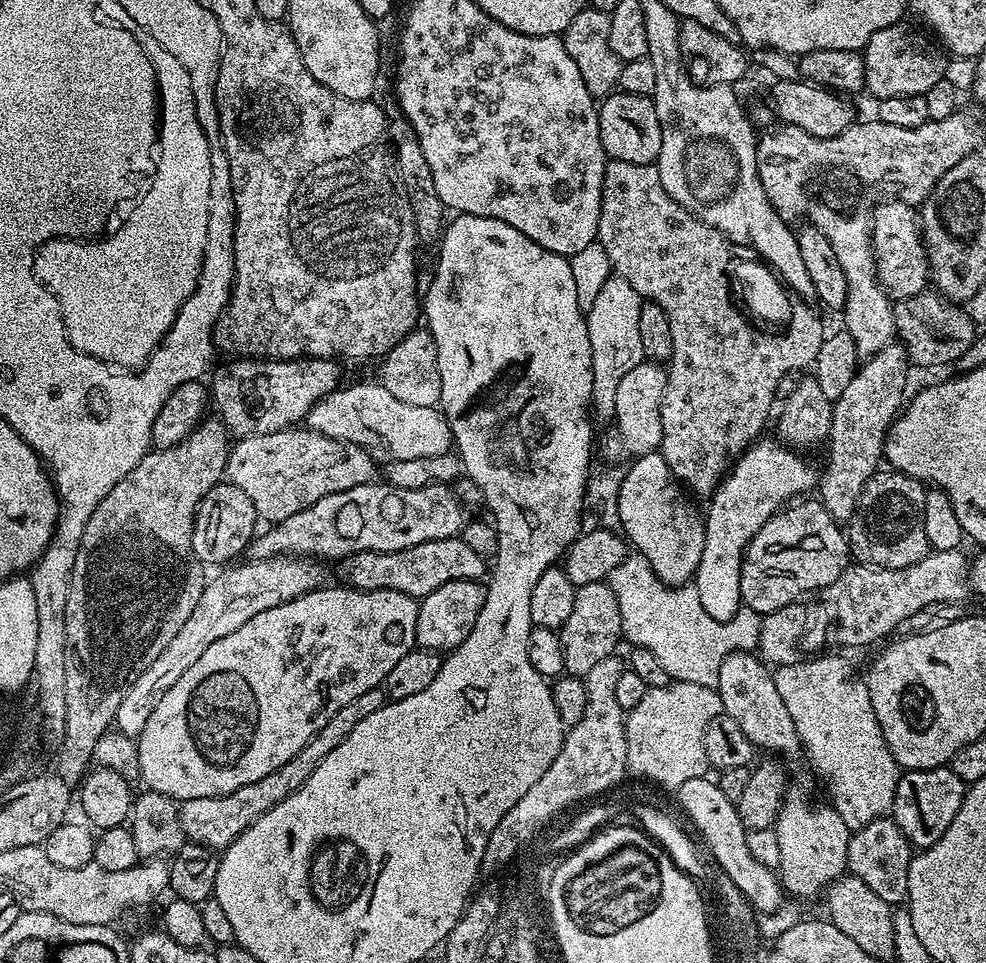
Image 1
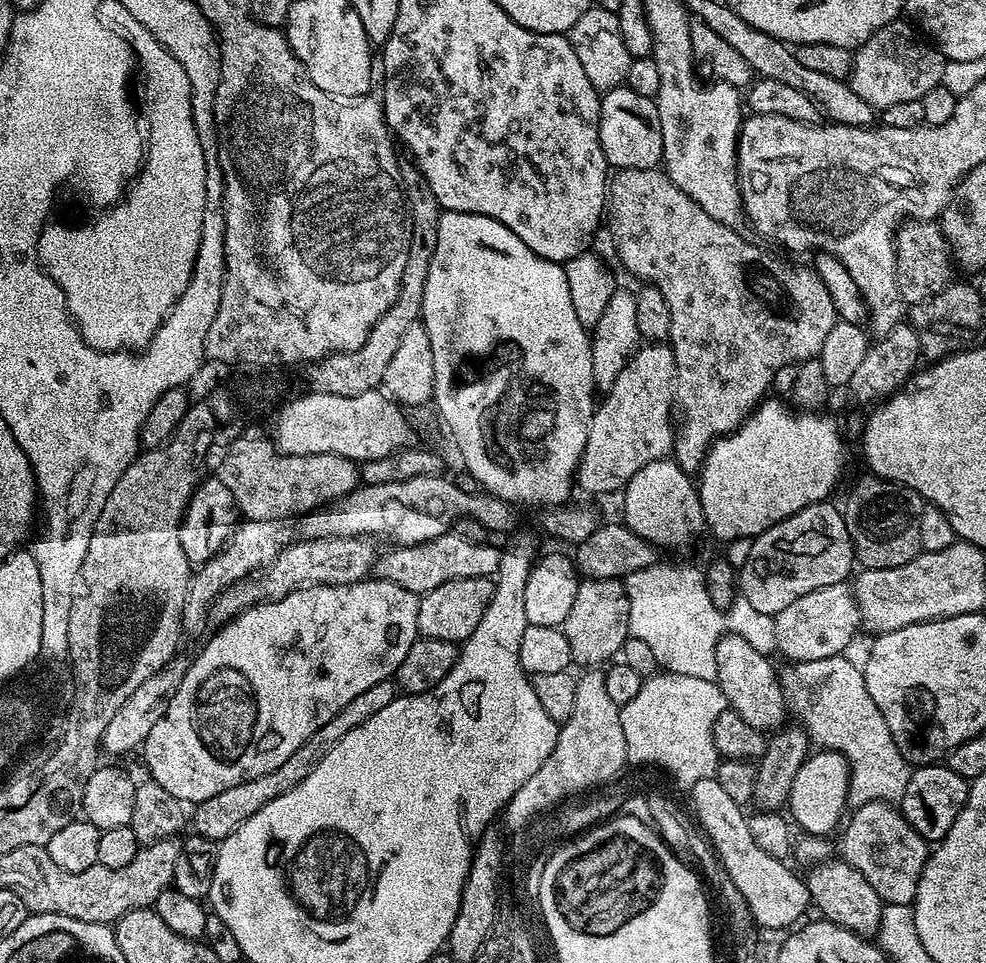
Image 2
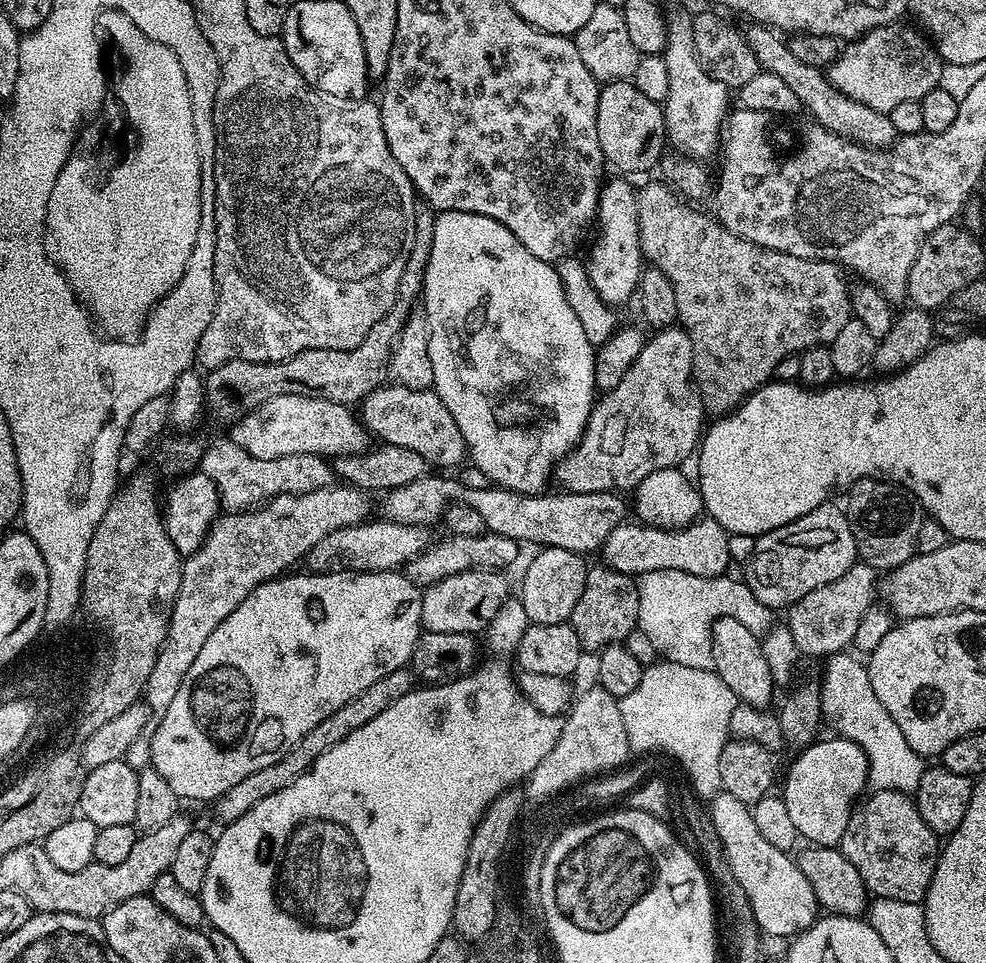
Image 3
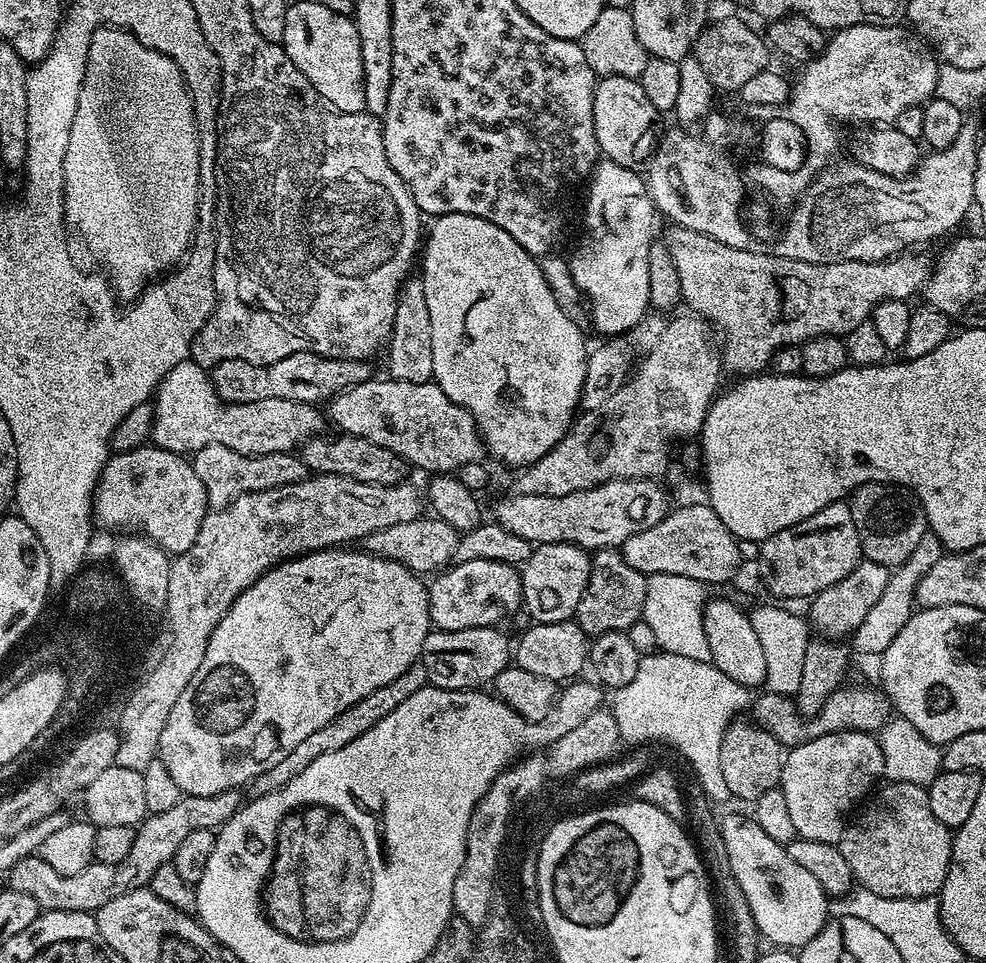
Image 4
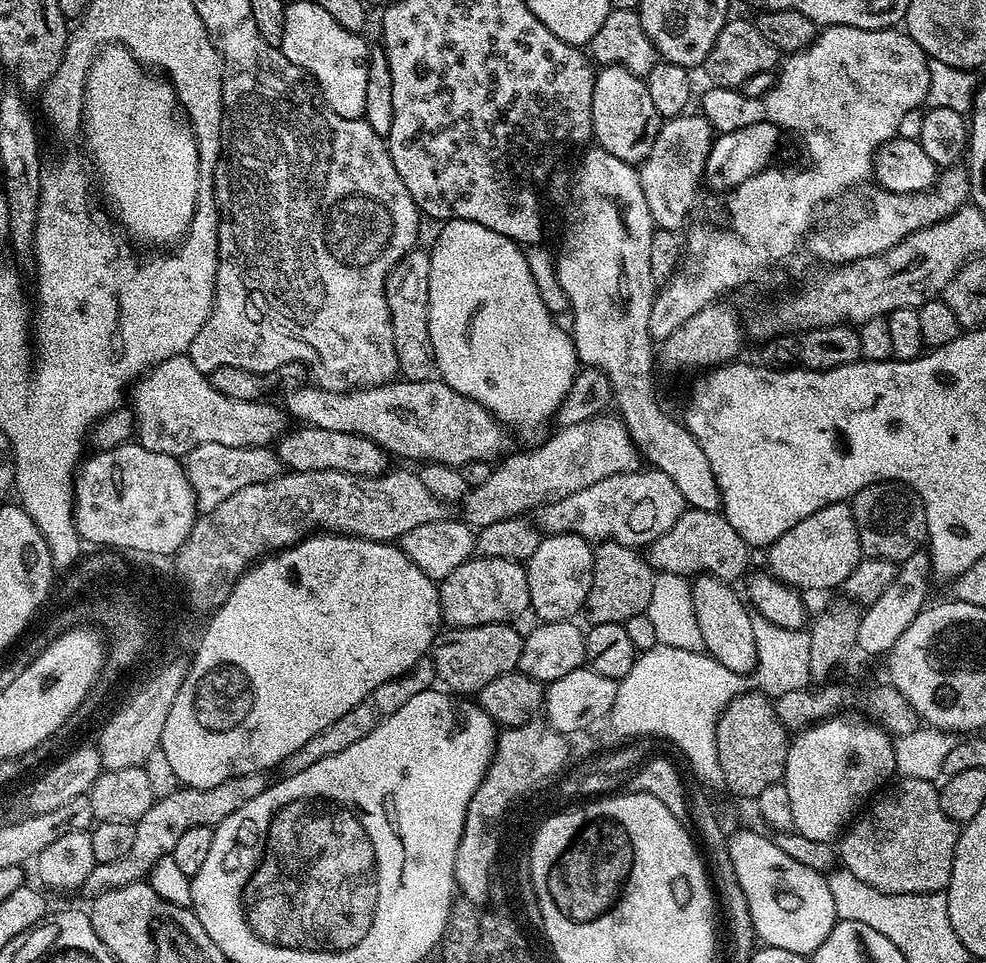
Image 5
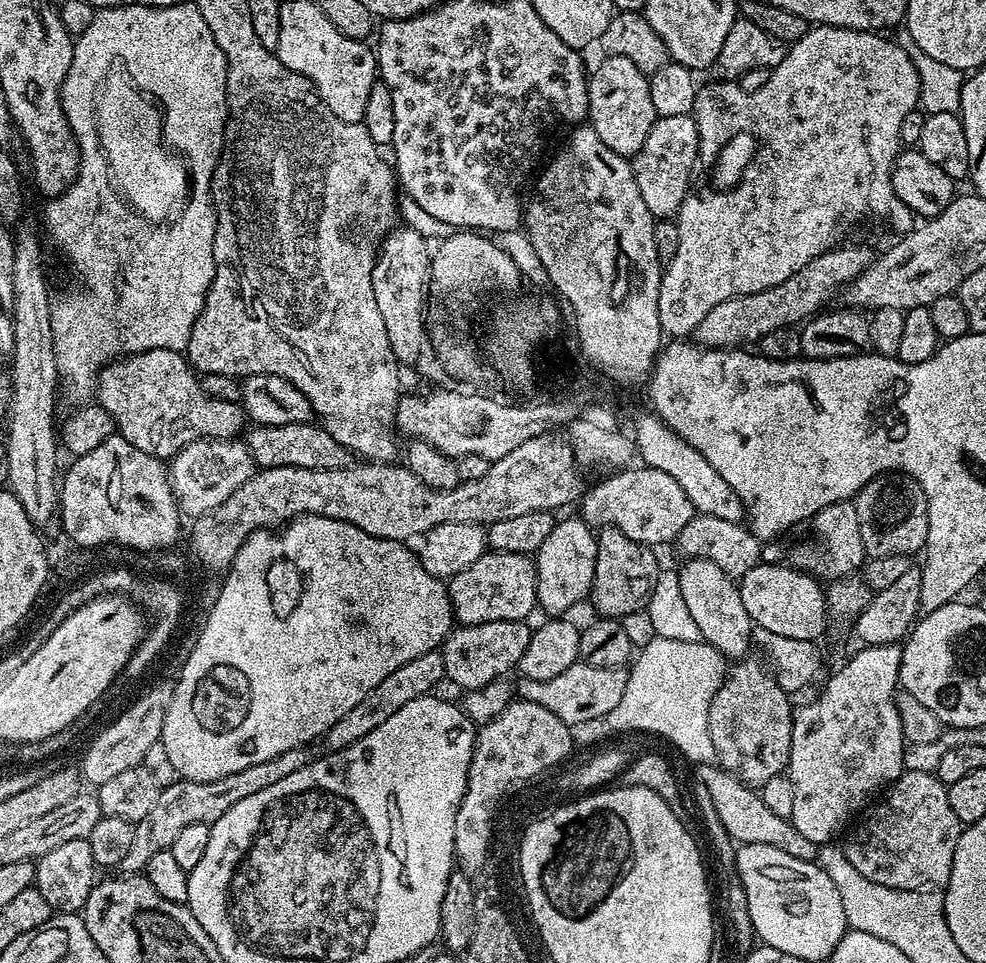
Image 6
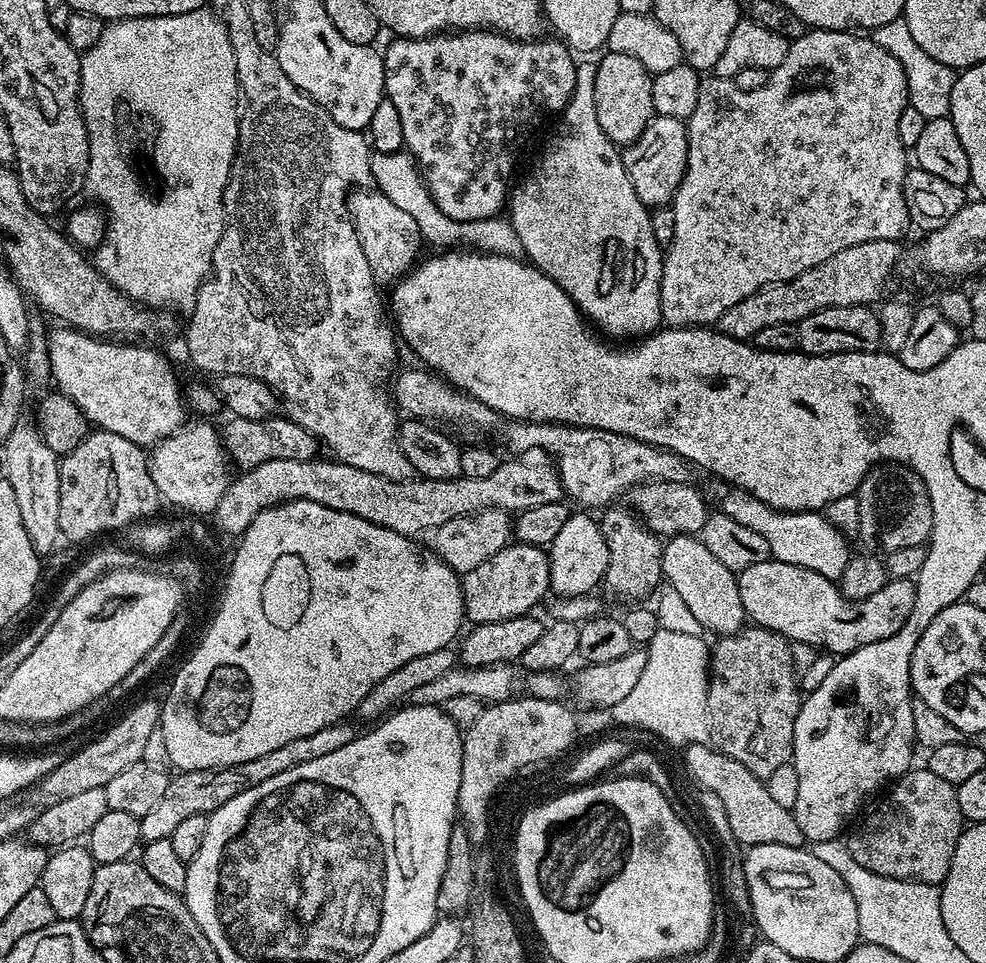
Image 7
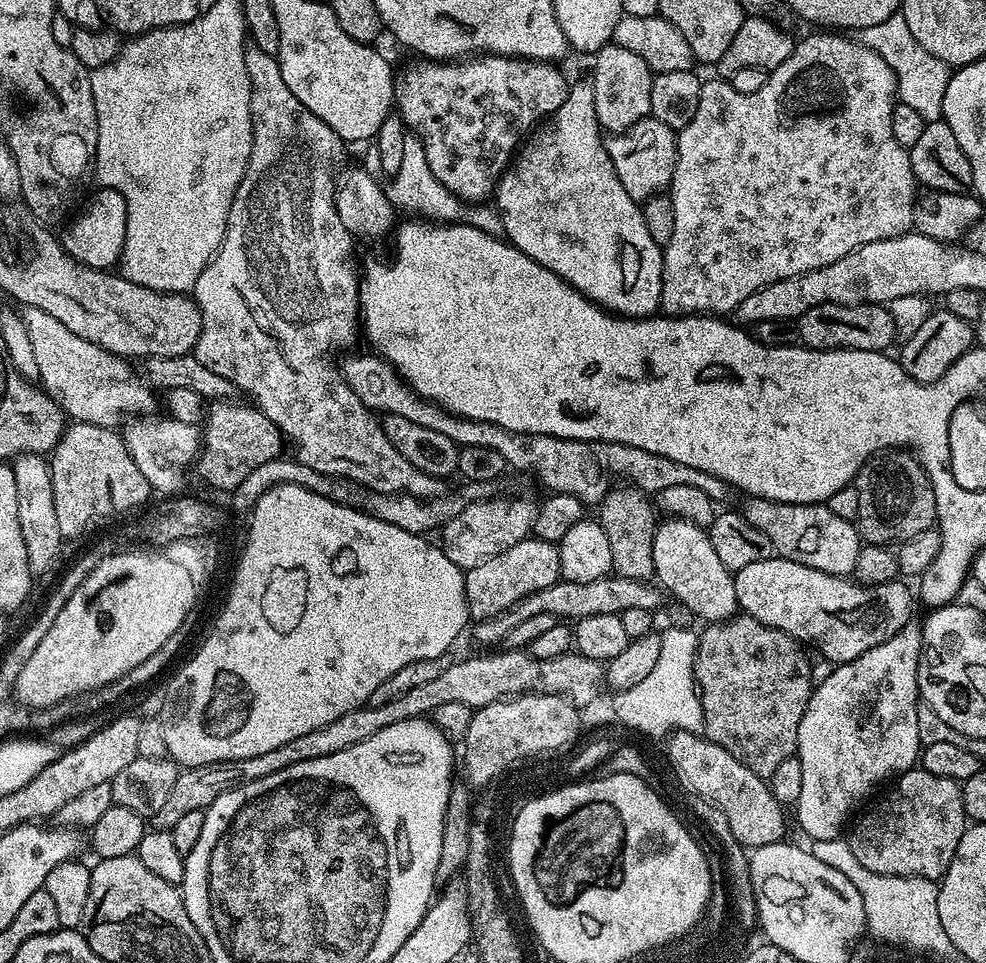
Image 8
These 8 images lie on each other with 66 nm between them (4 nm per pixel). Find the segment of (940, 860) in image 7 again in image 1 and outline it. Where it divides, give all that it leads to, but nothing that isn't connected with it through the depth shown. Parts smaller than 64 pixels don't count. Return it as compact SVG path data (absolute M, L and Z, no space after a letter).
M892 819L872 820L866 826L855 829L848 837L847 871L866 882L866 886L870 886L882 902L900 906L908 899L908 867L913 855L912 845Z

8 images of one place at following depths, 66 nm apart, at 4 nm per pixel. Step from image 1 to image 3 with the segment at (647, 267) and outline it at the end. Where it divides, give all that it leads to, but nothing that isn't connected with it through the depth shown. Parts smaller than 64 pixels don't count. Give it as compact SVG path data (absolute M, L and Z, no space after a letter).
M667 183L648 184L644 189L636 192L636 217L638 218L638 230L640 231L640 255L651 267L662 270L666 278L670 280L670 286L674 288L674 299L678 302L678 314L676 319L679 327L688 333L690 346L692 347L692 375L698 395L704 401L704 407L712 414L727 414L739 406L744 397L756 392L774 377L774 366L782 362L782 358L794 356L805 352L808 348L818 348L831 345L834 338L838 338L838 333L842 331L842 326L853 319L852 297L850 295L849 281L844 281L845 273L839 264L817 258L812 260L808 256L791 256L782 254L778 250L763 248L757 244L746 242L740 236L734 235L730 230L721 226L720 221L711 215L703 216L700 212L695 212L688 203L685 202Z

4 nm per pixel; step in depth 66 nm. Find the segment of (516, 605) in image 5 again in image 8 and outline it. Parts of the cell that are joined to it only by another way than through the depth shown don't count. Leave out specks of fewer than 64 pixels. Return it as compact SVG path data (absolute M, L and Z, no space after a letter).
M535 538L518 542L518 546L494 554L494 558L482 562L482 566L465 571L464 589L469 617L479 622L500 616L527 596L546 590L546 586L554 586L560 579L560 549L557 545Z

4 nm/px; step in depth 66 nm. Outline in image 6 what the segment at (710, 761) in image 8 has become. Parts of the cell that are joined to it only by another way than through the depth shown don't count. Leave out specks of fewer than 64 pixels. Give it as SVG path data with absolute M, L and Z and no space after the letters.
M715 763L699 765L698 772L700 772L698 783L706 786L726 834L737 845L763 842L783 850L786 854L791 854L794 858L811 861L817 859L818 845L810 842L810 838L805 838L803 834L798 834L791 820L778 818L778 814L771 813L755 787L743 784L740 779L730 772L725 772Z

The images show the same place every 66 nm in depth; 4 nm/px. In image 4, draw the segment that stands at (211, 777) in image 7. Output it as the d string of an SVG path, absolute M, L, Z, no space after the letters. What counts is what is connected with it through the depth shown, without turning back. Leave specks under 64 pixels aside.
M231 788L222 790L222 794L210 794L209 796L181 795L170 810L149 815L140 821L136 828L134 847L130 854L122 858L122 862L113 864L91 863L86 870L78 870L78 874L67 876L58 874L39 856L27 856L22 858L12 871L7 873L11 891L30 894L34 902L38 902L41 909L50 912L91 912L95 914L99 908L106 906L106 902L114 902L114 898L122 898L135 888L148 885L150 878L154 878L156 871L167 864L172 863L178 846L193 830L219 829L235 812L242 807L241 789Z

